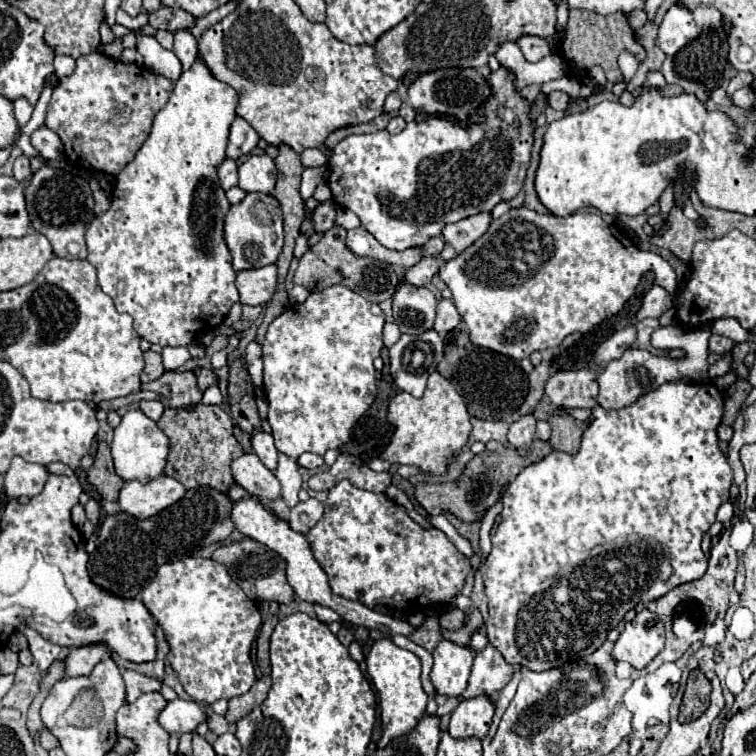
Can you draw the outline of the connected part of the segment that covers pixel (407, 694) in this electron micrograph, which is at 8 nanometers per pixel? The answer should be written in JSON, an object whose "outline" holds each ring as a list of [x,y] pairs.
{"outline":[[[390,637],[378,639],[368,655],[366,655],[366,671],[372,679],[372,685],[378,691],[380,701],[380,719],[382,719],[382,738],[377,742],[377,749],[383,749],[388,745],[390,739],[406,735],[412,731],[422,715],[426,713],[426,699],[428,695],[422,689],[420,683],[420,659],[408,649],[402,649],[392,643]]]}

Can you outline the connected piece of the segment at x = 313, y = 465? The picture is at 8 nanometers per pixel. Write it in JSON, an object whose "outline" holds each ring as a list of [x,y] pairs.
{"outline":[[[304,453],[298,457],[298,465],[306,467],[306,469],[318,469],[324,465],[324,459],[320,455],[314,455],[314,453]]]}

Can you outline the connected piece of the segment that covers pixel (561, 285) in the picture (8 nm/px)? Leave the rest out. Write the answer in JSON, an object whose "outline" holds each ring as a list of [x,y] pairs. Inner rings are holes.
{"outline":[[[520,207],[492,221],[478,241],[440,267],[438,277],[452,291],[472,343],[520,361],[534,351],[558,347],[564,337],[576,331],[588,333],[614,317],[648,271],[654,273],[656,285],[672,295],[678,291],[676,273],[668,261],[656,253],[640,251],[600,215],[556,217]]]}

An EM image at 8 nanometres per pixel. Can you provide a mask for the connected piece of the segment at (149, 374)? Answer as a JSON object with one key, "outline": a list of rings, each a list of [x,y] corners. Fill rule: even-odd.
{"outline":[[[146,351],[144,353],[145,367],[142,371],[142,383],[148,383],[148,381],[154,381],[158,379],[162,373],[164,373],[164,367],[162,367],[162,357],[154,351]]]}

